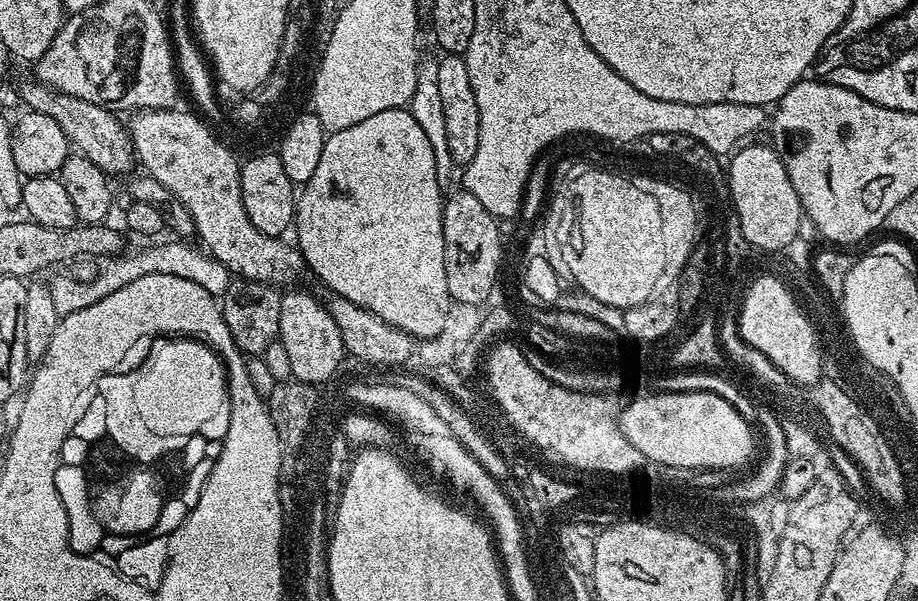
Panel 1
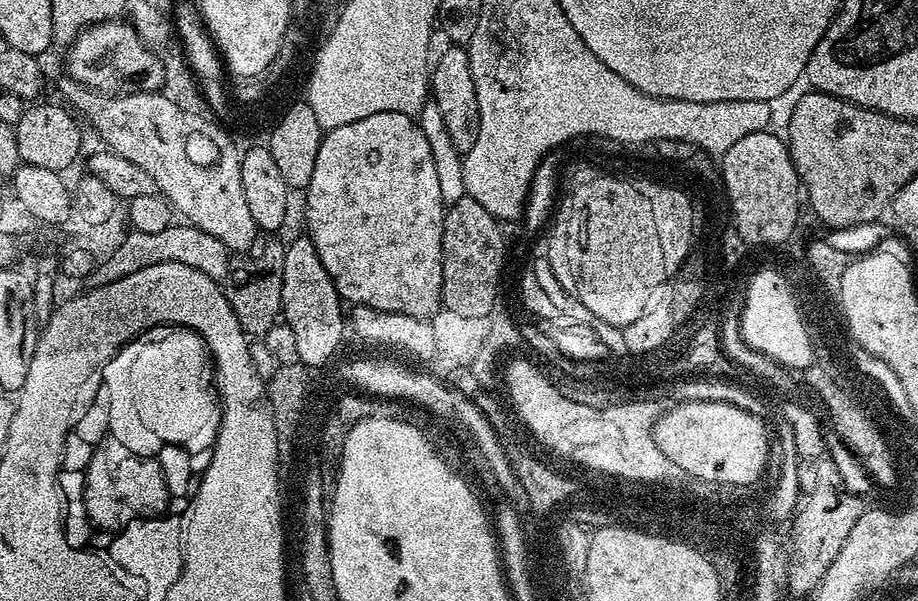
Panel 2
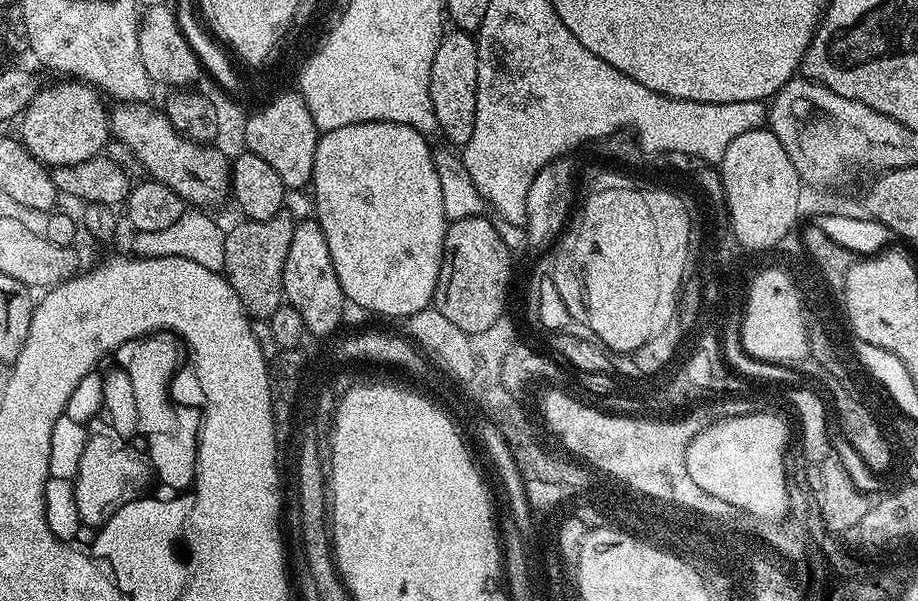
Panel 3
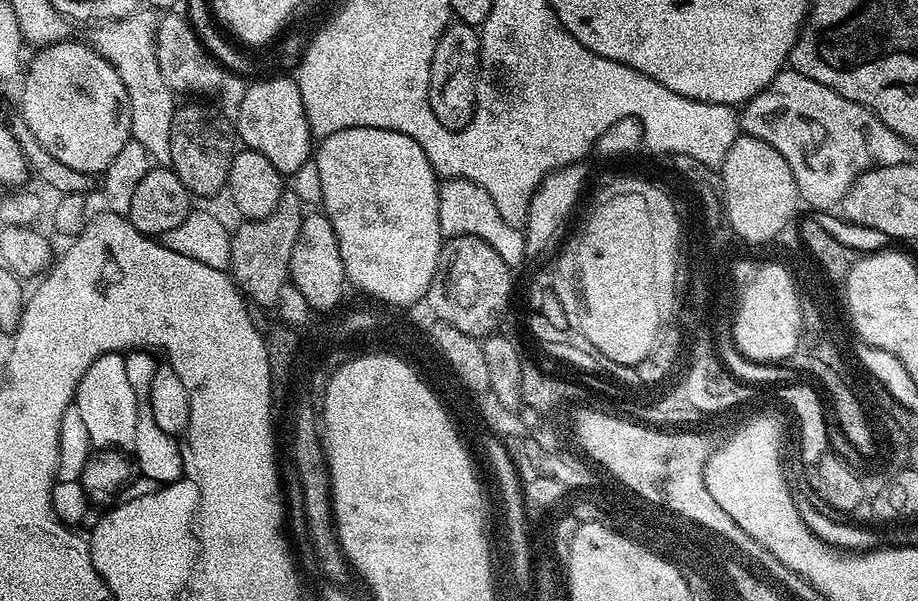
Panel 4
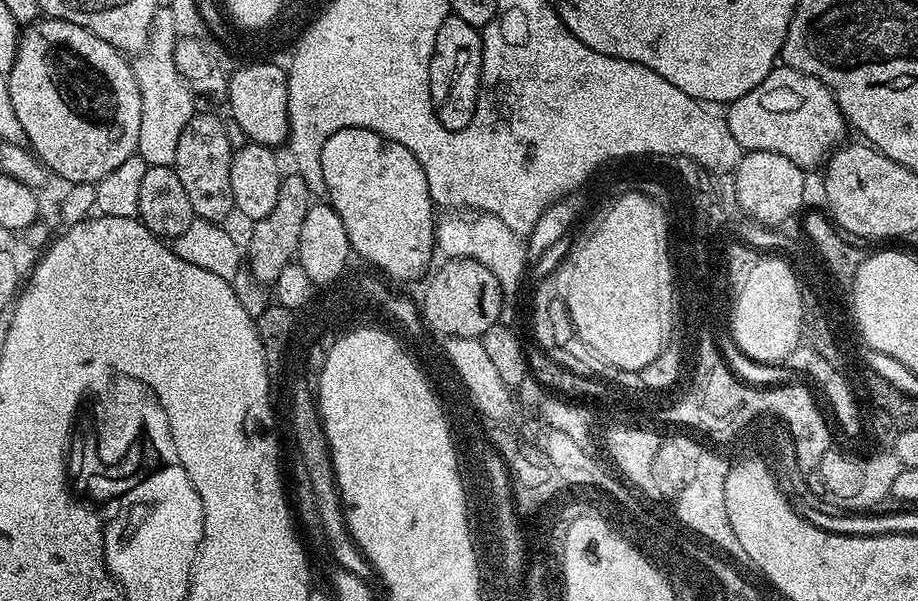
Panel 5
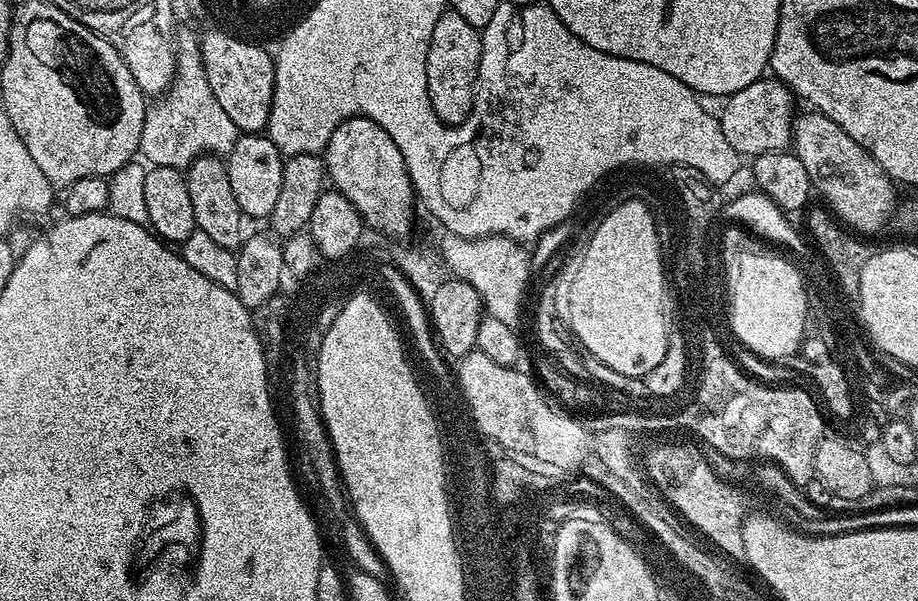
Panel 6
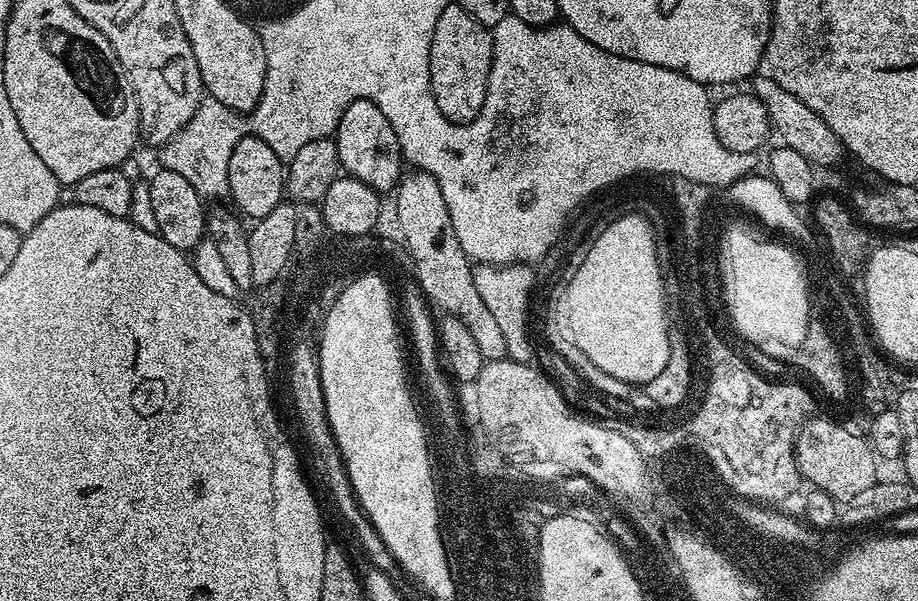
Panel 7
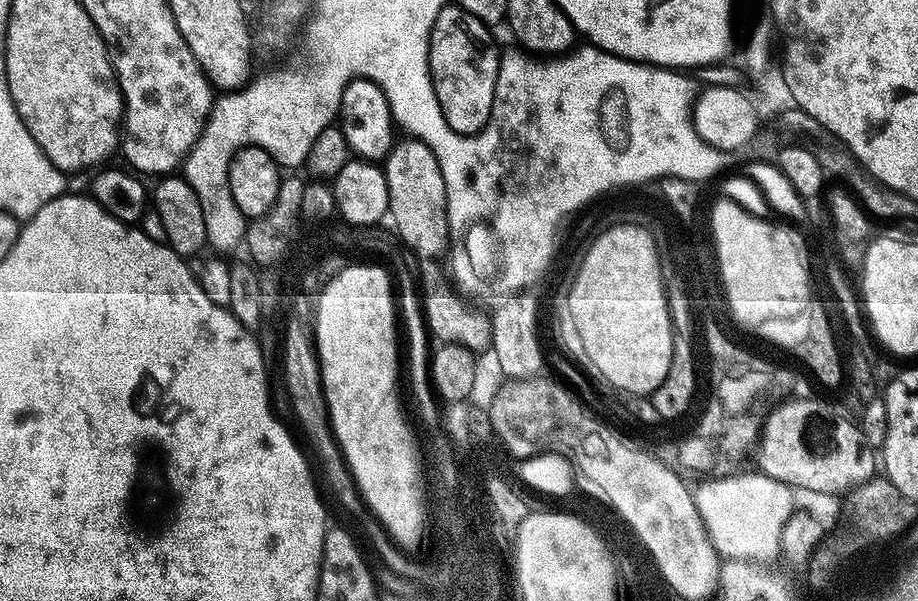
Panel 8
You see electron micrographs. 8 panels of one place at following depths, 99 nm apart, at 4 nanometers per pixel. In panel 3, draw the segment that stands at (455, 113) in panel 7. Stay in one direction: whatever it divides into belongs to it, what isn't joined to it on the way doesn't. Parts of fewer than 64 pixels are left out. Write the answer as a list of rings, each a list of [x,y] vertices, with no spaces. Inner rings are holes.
[[[445,31],[440,38],[434,66],[430,66],[430,102],[434,102],[434,118],[439,135],[444,135],[449,145],[463,146],[470,142],[476,121],[476,87],[478,86],[477,37],[470,32]]]

